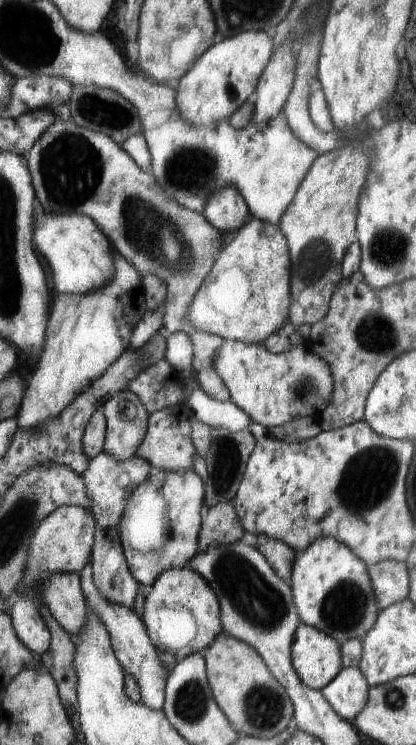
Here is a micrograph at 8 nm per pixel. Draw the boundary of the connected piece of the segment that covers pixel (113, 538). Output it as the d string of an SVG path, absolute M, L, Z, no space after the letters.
M97 528L91 554L92 576L98 592L114 604L134 610L140 593L124 557L117 529Z

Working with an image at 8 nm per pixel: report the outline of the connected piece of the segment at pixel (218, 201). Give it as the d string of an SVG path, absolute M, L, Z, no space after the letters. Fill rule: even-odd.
M226 186L208 198L202 210L204 218L221 234L234 234L251 218L248 206L236 186Z

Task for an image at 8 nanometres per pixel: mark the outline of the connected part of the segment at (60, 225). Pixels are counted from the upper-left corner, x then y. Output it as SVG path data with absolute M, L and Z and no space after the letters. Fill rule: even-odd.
M41 210L34 216L32 244L52 267L54 288L59 293L87 294L98 290L114 276L114 258L109 238L88 216L82 214L48 214Z

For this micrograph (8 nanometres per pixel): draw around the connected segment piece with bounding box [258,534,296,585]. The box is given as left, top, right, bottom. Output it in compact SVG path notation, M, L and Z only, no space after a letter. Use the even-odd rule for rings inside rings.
M258 534L258 550L268 560L268 564L276 570L276 576L290 585L292 566L296 553L284 542L274 540L266 534Z

